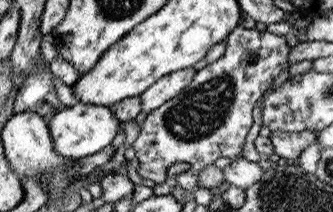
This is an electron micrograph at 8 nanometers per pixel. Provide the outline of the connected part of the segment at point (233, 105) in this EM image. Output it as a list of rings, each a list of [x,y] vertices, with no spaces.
[[[241,26],[232,28],[225,39],[225,50],[223,54],[206,64],[203,69],[195,71],[194,78],[188,86],[184,87],[172,99],[165,101],[160,107],[150,110],[142,123],[140,131],[131,147],[135,157],[139,161],[137,173],[144,180],[162,183],[166,179],[166,169],[172,163],[189,163],[190,167],[172,178],[182,189],[190,192],[198,189],[197,180],[199,171],[204,166],[212,164],[218,157],[233,159],[241,153],[241,147],[246,139],[246,133],[252,125],[252,106],[256,100],[269,89],[272,82],[280,71],[286,68],[289,47],[286,45],[284,36],[274,35],[263,27],[247,29]]]

